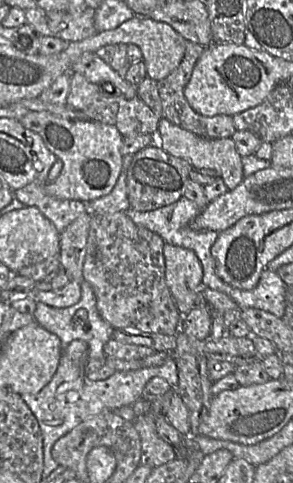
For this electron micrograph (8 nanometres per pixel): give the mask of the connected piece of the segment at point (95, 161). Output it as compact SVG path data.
M29 111L19 121L26 129L40 135L48 150L63 163L58 177L44 186L48 195L89 203L111 192L123 162L120 152L123 137L115 126L90 120L65 119L47 111Z

